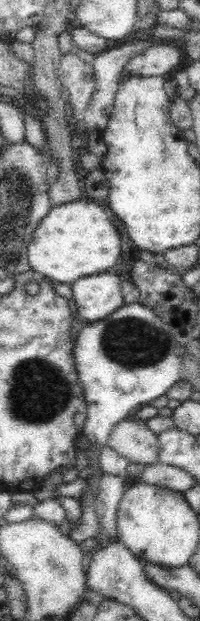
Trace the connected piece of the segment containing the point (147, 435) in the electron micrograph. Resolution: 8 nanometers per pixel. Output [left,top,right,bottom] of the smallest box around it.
[109,418,158,463]

